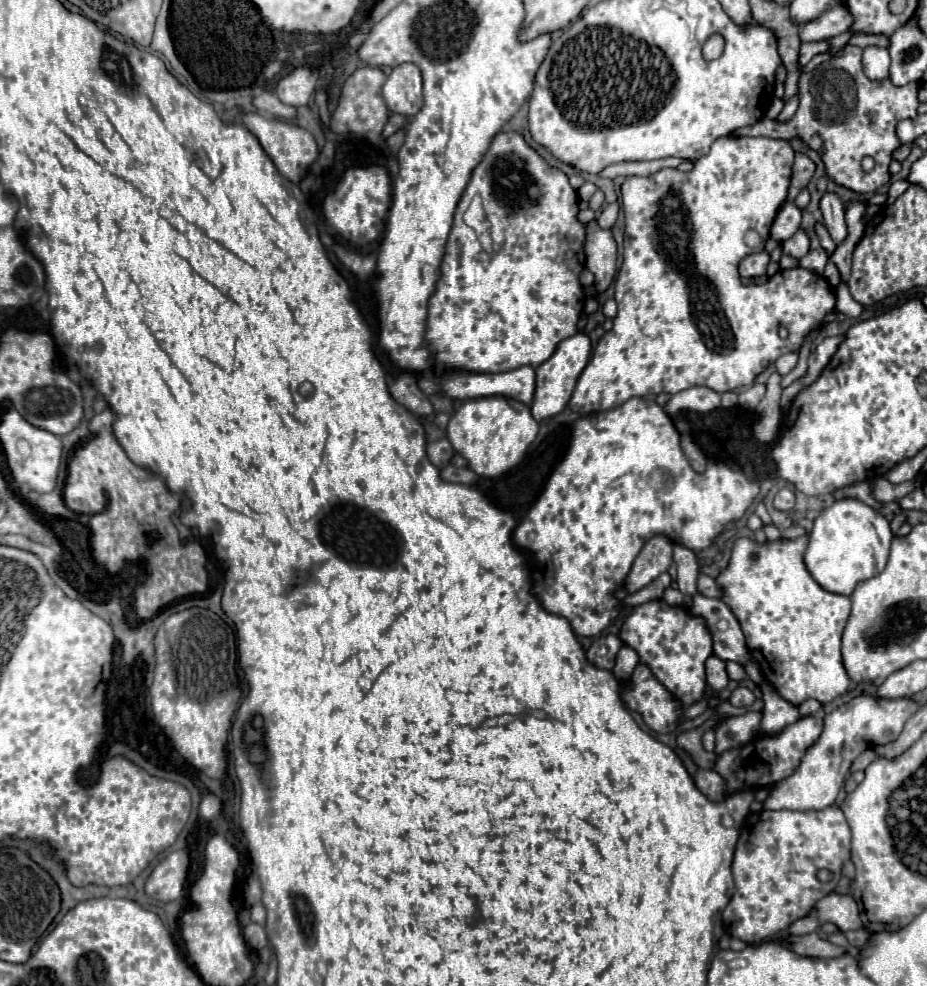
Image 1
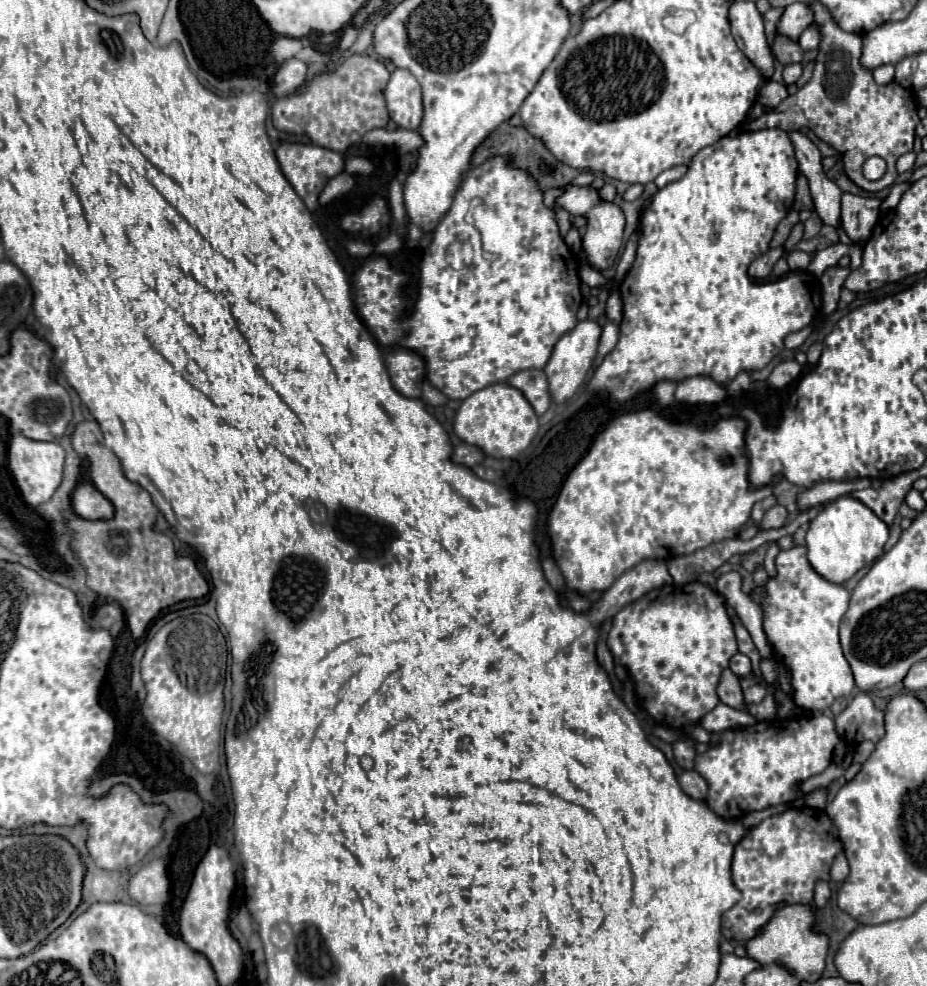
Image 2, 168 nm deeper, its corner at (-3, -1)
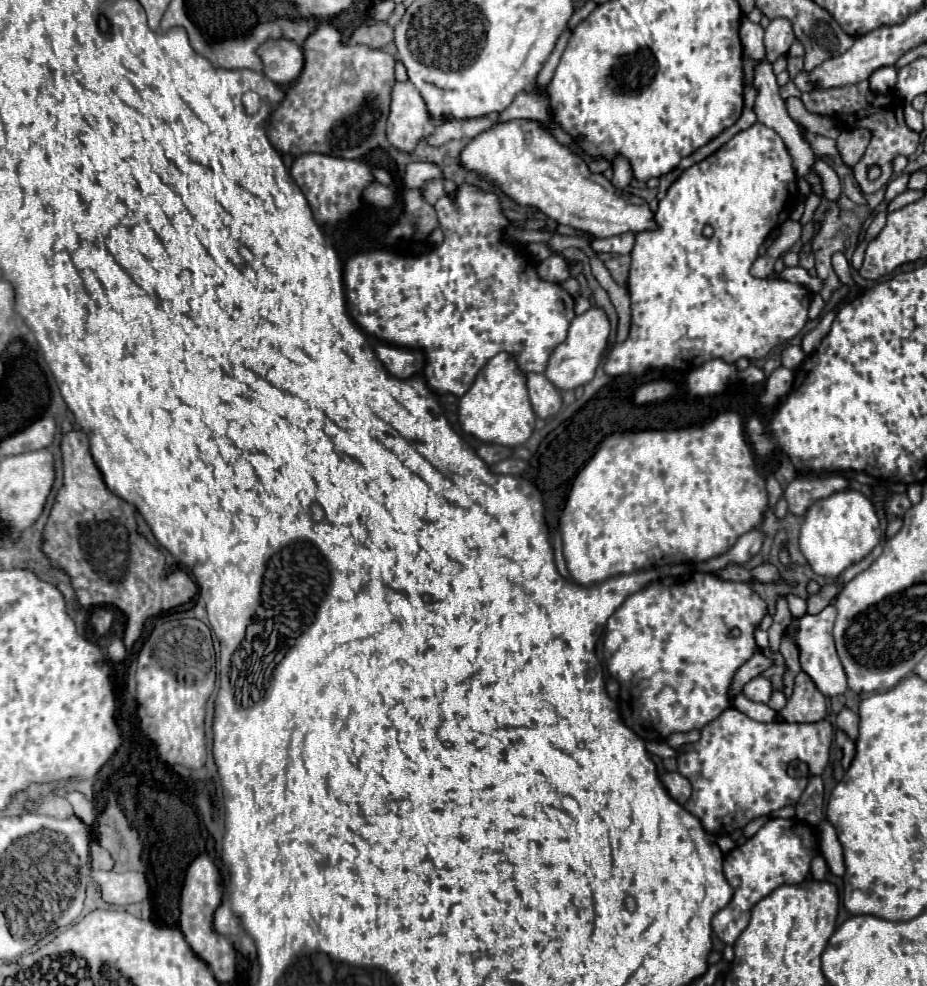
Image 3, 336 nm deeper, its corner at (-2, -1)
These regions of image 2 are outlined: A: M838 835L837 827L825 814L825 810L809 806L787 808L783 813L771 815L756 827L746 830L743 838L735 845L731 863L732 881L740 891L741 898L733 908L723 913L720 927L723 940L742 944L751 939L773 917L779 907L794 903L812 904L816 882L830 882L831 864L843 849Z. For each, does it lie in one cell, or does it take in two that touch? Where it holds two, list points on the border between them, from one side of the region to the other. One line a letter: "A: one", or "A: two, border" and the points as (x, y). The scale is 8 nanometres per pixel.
A: one

